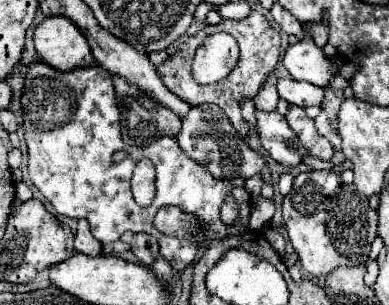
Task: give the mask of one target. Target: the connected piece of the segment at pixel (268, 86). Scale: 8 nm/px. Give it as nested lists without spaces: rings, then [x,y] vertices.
[[[269,73],[269,81],[259,89],[259,93],[255,95],[255,107],[257,109],[263,109],[263,111],[275,111],[277,107],[277,101],[279,101],[279,95],[275,91],[275,73]]]

